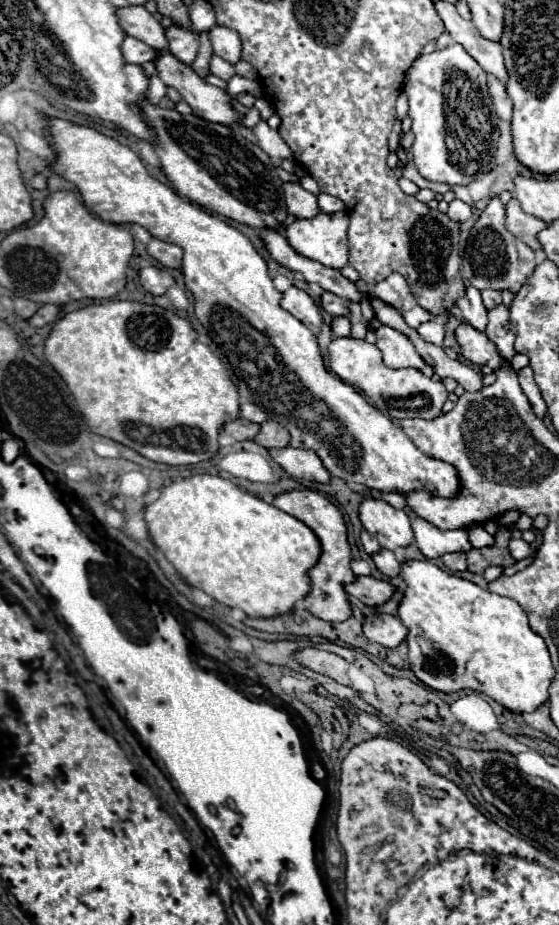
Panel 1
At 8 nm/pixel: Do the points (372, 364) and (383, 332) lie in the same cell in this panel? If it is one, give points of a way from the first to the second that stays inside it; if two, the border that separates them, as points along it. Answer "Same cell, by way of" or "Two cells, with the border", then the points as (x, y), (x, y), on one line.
Two cells, with the border (375, 344), (377, 345), (377, 348), (379, 348), (379, 350), (381, 351), (383, 362), (389, 368), (416, 368), (417, 370), (423, 371)

